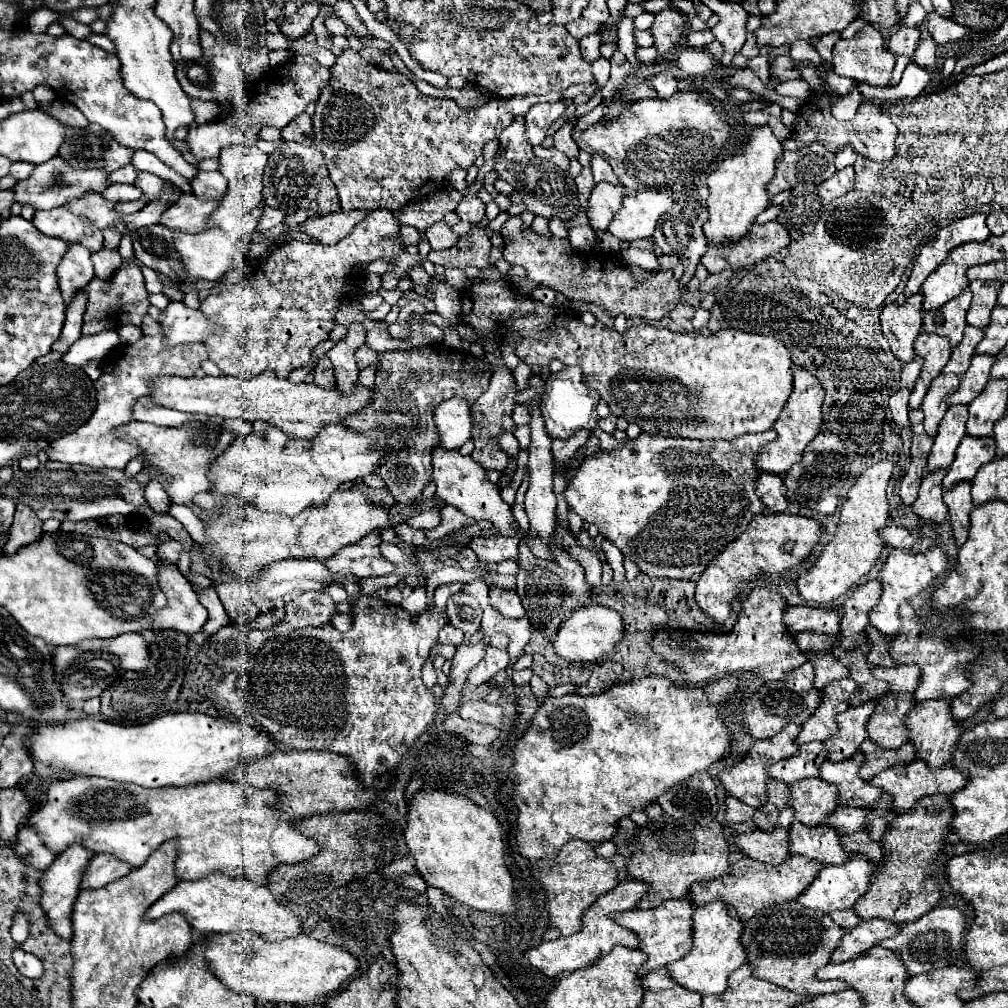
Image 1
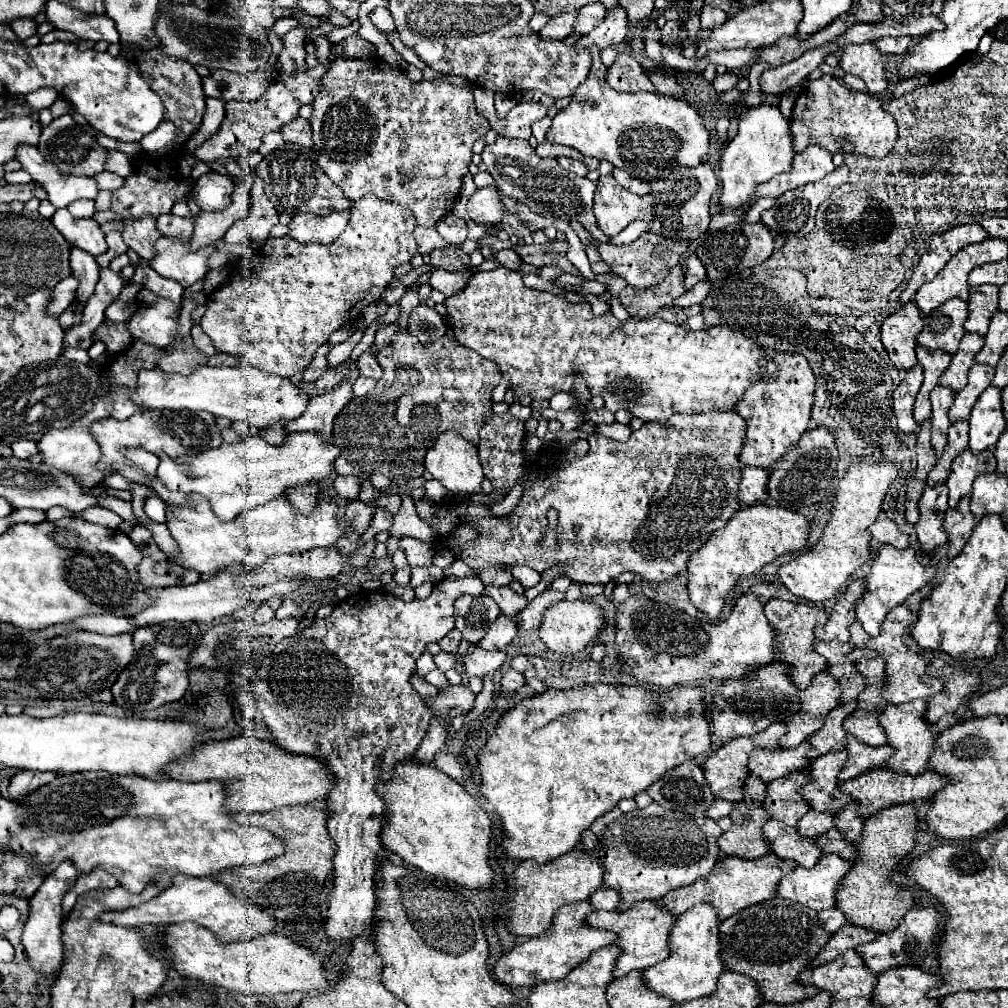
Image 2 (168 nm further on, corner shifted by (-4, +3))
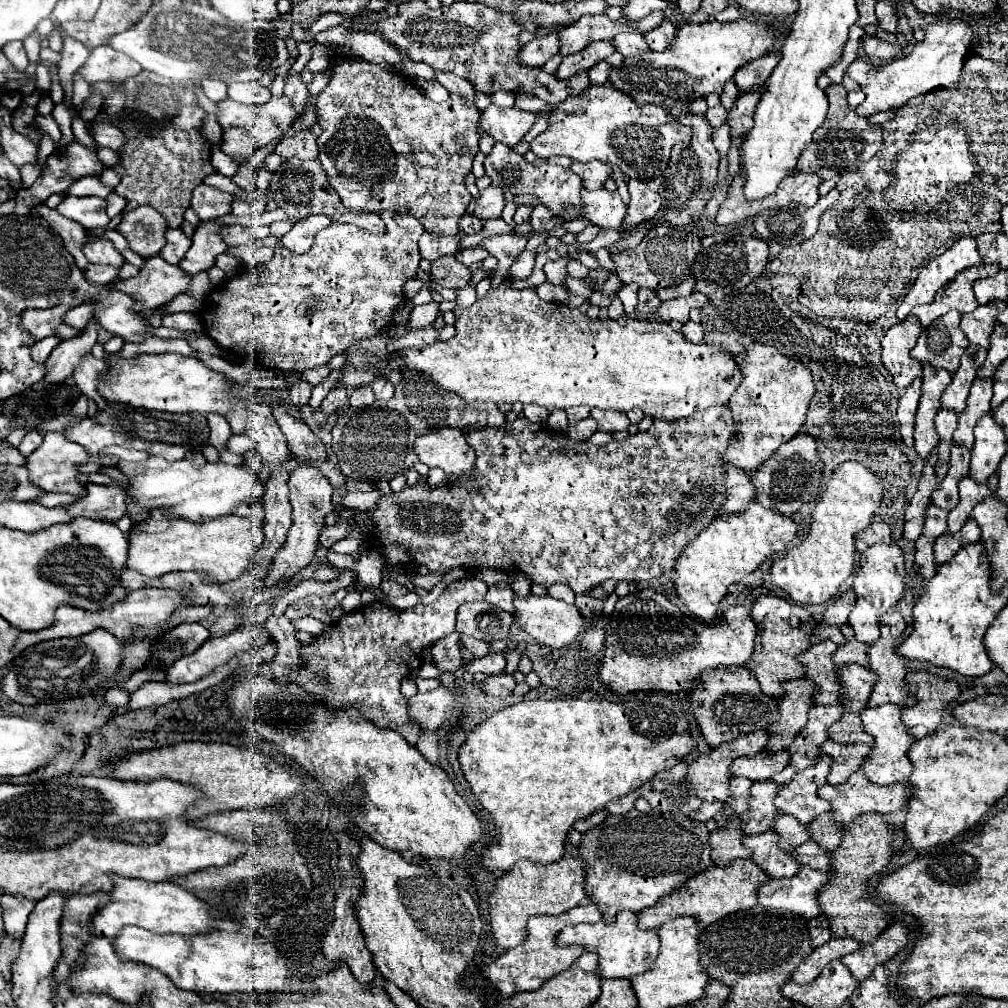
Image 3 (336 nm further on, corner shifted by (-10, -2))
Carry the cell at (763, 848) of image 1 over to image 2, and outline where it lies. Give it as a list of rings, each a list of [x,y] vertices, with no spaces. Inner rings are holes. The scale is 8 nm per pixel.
[[[756,806],[748,810],[746,822],[742,826],[732,824],[728,832],[722,832],[718,838],[718,848],[724,856],[740,856],[740,858],[760,858],[768,854],[768,844],[764,844],[764,836],[760,836],[760,828],[766,824],[768,812]]]

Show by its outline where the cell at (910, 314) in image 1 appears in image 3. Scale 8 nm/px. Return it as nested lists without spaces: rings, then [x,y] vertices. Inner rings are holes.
[[[910,315],[906,321],[890,327],[882,339],[882,363],[892,373],[896,387],[908,387],[916,377],[922,377],[922,365],[912,359],[912,345],[922,333],[920,321]]]

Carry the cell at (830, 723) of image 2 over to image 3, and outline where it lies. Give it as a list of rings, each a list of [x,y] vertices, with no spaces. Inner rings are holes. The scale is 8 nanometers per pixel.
[[[814,705],[808,713],[808,725],[798,733],[794,743],[790,745],[790,765],[798,771],[816,765],[818,757],[822,755],[822,743],[826,743],[830,737],[826,737],[828,727],[838,721],[840,717],[840,705],[838,707],[824,707]]]

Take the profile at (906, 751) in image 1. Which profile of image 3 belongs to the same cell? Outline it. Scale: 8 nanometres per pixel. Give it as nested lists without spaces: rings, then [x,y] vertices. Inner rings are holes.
[[[826,741],[822,745],[822,751],[834,759],[832,771],[828,775],[830,785],[838,785],[850,777],[850,773],[862,769],[862,761],[870,755],[870,747],[866,745],[844,745],[844,743],[834,743]]]

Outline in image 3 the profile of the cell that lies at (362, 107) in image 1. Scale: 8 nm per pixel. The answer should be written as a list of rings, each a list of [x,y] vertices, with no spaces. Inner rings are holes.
[[[354,57],[334,65],[328,87],[318,93],[316,109],[322,127],[318,137],[318,159],[330,185],[348,209],[372,213],[390,209],[410,213],[422,221],[428,233],[458,233],[458,221],[472,201],[464,179],[472,173],[472,159],[478,153],[478,143],[484,135],[484,129],[480,127],[482,111],[474,103],[462,95],[450,95],[444,103],[434,103],[402,73]]]

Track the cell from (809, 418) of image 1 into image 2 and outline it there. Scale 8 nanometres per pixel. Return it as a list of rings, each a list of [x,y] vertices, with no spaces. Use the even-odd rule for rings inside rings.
[[[774,354],[772,362],[776,364],[776,374],[762,372],[762,380],[754,382],[740,402],[736,404],[736,412],[746,422],[746,438],[740,452],[740,462],[744,466],[756,466],[768,470],[800,436],[808,430],[810,410],[814,402],[814,374],[802,354]]]

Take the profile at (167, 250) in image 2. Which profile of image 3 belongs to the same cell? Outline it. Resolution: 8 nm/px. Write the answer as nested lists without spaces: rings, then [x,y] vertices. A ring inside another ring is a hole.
[[[154,255],[146,261],[136,277],[116,281],[110,287],[130,295],[136,301],[136,311],[152,311],[172,301],[176,295],[186,293],[190,283],[190,273],[184,273],[184,269],[178,265],[164,261],[162,255]]]

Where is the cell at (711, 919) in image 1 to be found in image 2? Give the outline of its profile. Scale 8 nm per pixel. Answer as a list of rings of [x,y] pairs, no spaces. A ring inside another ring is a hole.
[[[696,904],[680,914],[668,938],[670,956],[642,972],[646,986],[664,998],[670,998],[672,1002],[686,1002],[712,994],[716,990],[716,980],[724,970],[724,964],[720,962],[718,922],[716,910],[710,904]]]

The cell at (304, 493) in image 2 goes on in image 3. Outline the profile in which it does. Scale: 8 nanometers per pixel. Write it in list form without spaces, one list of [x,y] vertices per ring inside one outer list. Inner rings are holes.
[[[300,461],[300,465],[290,473],[288,487],[290,487],[290,505],[292,505],[292,527],[286,535],[284,545],[278,549],[270,565],[270,571],[264,579],[266,585],[274,585],[280,579],[294,579],[300,573],[300,569],[314,559],[318,549],[318,537],[320,537],[320,531],[324,529],[324,517],[330,511],[334,511],[334,505],[330,501],[334,489],[330,481],[322,475],[322,471],[312,467],[310,461]]]

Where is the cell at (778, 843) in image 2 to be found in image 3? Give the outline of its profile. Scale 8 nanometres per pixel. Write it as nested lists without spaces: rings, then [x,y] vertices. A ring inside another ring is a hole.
[[[766,831],[760,835],[748,835],[744,839],[744,845],[752,849],[752,861],[772,877],[794,877],[800,865],[790,853],[780,849],[778,841],[780,837],[776,833]]]

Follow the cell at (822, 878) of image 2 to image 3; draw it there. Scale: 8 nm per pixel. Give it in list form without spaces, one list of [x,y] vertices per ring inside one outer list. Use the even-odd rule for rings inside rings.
[[[802,865],[798,873],[790,879],[770,879],[758,889],[758,903],[768,909],[786,909],[800,917],[814,919],[818,917],[818,893],[822,885],[830,881],[832,873],[810,869]]]

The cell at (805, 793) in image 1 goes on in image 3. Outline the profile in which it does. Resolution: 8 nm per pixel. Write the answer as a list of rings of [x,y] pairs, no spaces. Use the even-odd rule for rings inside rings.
[[[756,781],[750,789],[750,811],[740,815],[742,829],[752,833],[764,833],[774,829],[774,821],[780,815],[778,807],[774,805],[774,799],[778,795],[778,789],[782,789],[780,783],[770,781]]]

